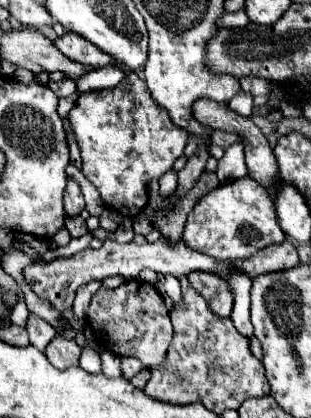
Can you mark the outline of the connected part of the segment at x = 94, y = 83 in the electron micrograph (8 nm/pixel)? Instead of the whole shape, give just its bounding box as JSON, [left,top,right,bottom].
[76,66,126,94]

